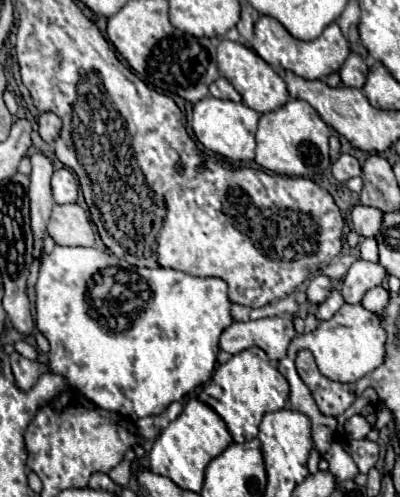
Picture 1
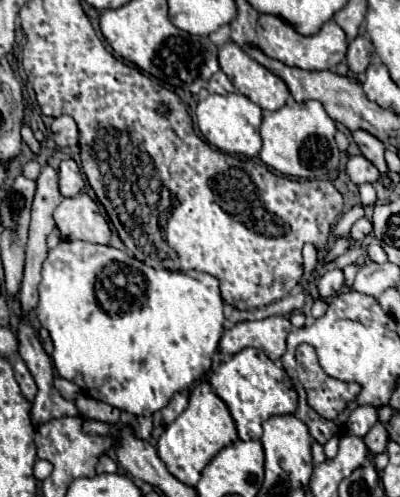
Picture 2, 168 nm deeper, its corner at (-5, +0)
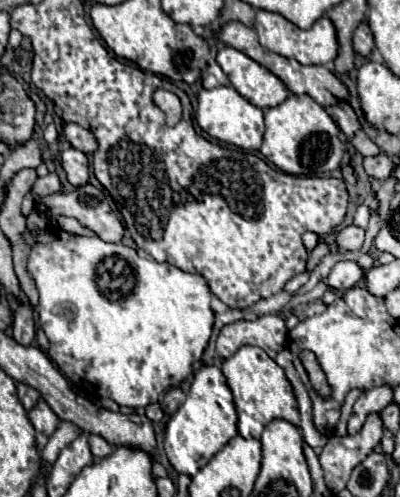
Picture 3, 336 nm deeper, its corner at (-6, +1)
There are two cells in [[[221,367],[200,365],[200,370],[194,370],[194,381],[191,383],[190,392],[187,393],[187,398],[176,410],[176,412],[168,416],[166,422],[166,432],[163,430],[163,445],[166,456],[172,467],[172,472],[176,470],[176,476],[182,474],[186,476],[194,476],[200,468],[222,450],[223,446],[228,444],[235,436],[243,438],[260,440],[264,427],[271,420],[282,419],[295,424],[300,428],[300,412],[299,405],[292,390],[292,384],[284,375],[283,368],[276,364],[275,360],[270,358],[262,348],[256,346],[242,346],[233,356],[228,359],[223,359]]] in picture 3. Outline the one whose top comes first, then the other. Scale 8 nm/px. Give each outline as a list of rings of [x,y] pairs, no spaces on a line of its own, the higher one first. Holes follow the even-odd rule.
[[[242,346],[233,356],[223,359],[221,364],[222,375],[232,391],[240,436],[259,441],[264,427],[271,420],[276,419],[286,420],[300,428],[301,415],[292,384],[284,375],[284,369],[278,366],[275,360],[270,358],[262,348]]]
[[[198,367],[200,370],[194,370],[194,381],[186,400],[173,415],[168,416],[166,422],[170,422],[166,424],[166,432],[163,430],[164,450],[172,472],[176,470],[178,477],[182,474],[190,477],[197,474],[228,441],[239,435],[232,391],[222,375],[221,367]]]

